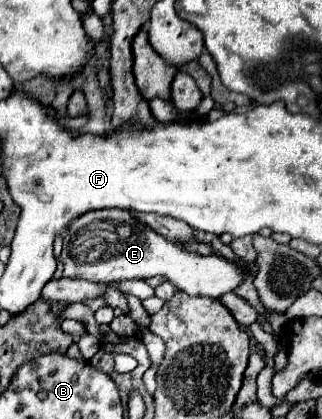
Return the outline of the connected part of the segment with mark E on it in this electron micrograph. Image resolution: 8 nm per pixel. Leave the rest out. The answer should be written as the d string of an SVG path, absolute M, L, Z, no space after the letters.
M98 209L76 217L64 235L60 259L64 263L64 277L94 275L100 283L114 283L118 279L146 279L164 275L176 285L178 291L212 299L234 291L244 279L242 269L228 259L214 253L202 257L194 251L180 249L176 243L164 239L124 209Z

